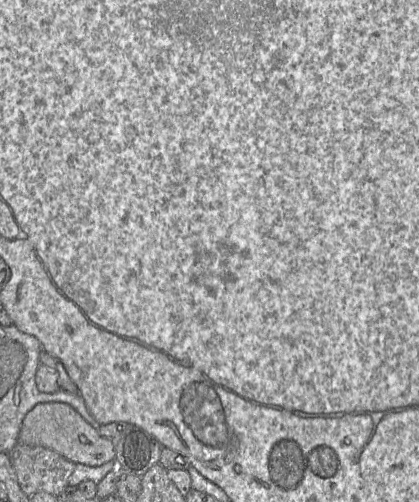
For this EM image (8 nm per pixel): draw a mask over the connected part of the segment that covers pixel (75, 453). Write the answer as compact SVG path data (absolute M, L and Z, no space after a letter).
M61 402L35 405L23 419L19 442L51 449L74 464L101 466L115 460L114 441L102 437L73 407Z

